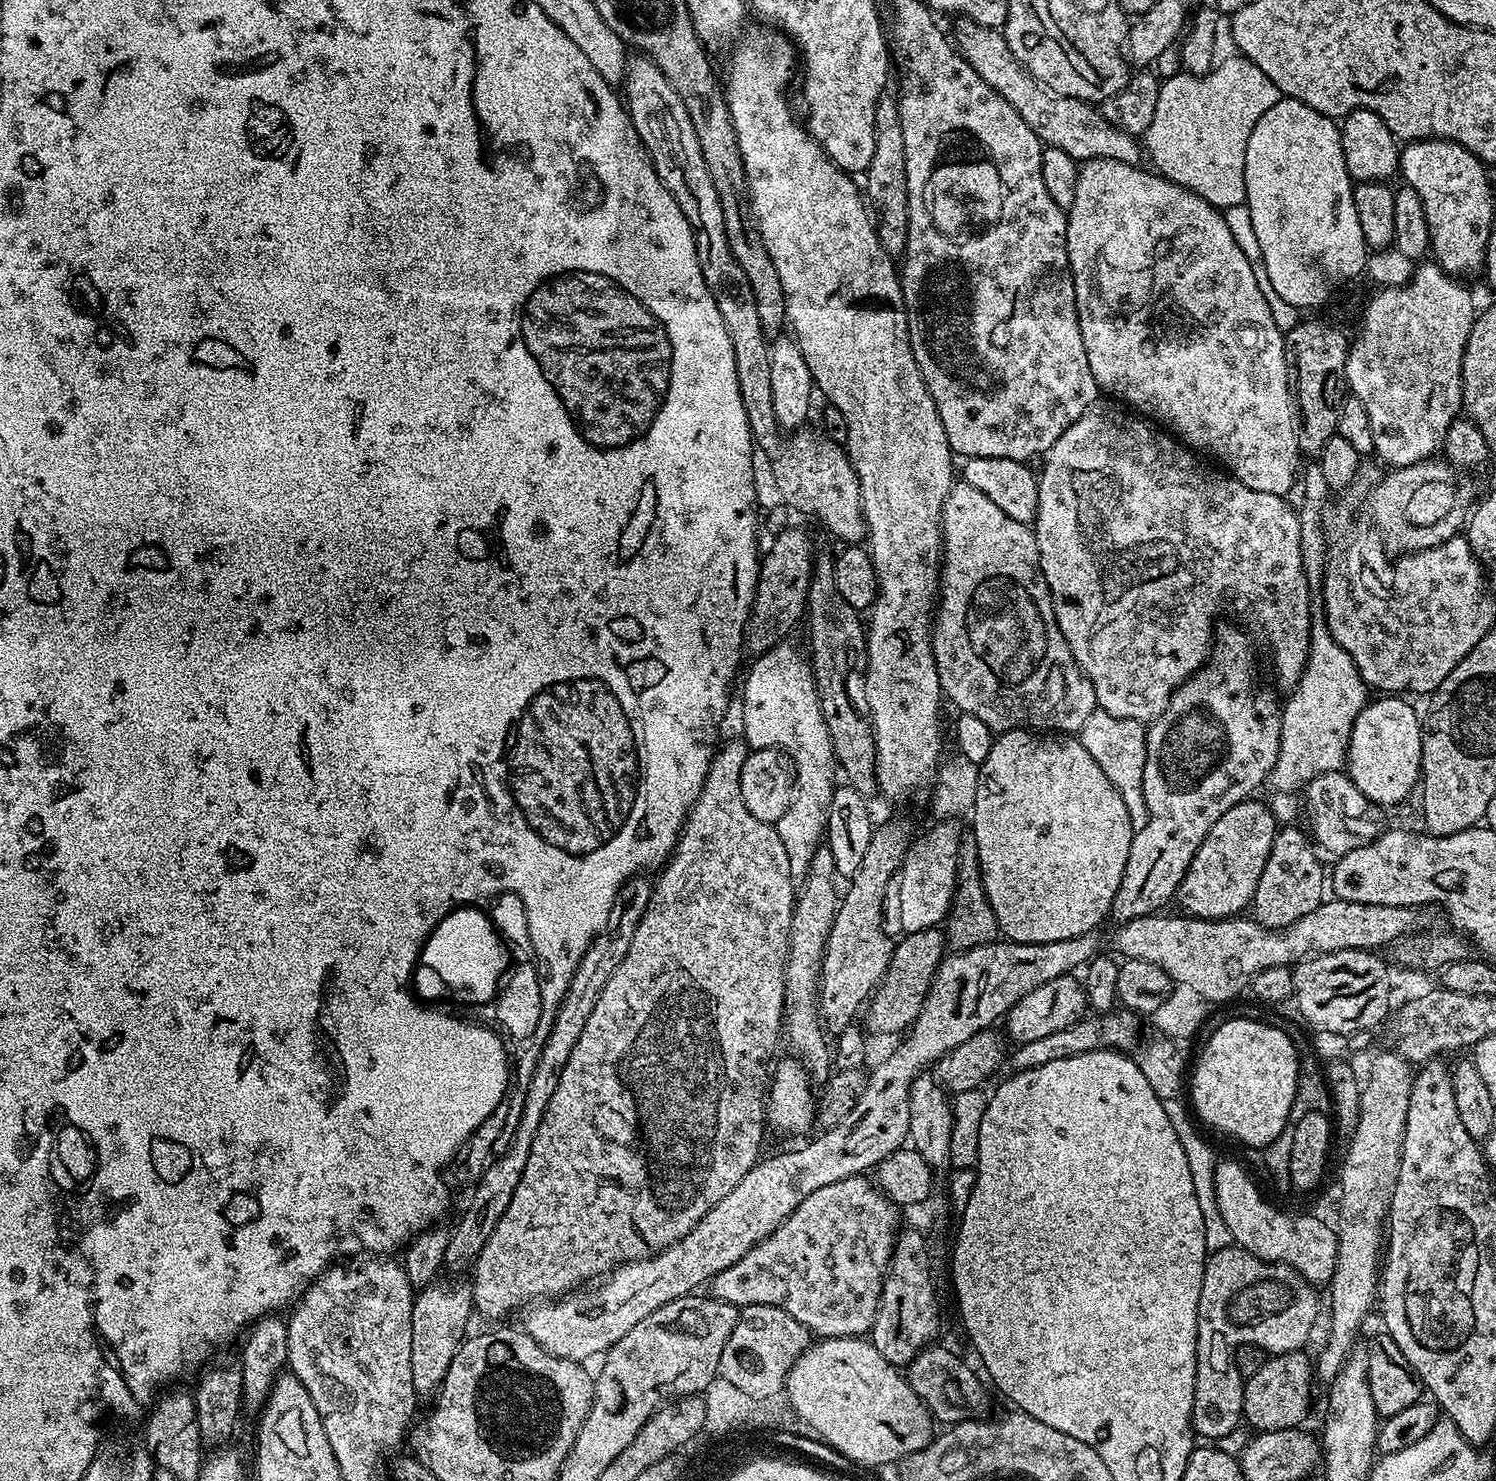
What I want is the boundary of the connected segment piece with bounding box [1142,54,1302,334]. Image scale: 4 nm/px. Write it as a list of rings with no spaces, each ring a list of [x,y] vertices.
[[[1239,54],[1231,55],[1224,61],[1221,59],[1203,76],[1179,74],[1164,80],[1160,85],[1153,121],[1142,135],[1142,144],[1147,158],[1152,159],[1151,167],[1159,175],[1223,210],[1226,226],[1250,262],[1258,288],[1270,306],[1270,314],[1274,314],[1274,322],[1286,334],[1300,324],[1302,312],[1286,302],[1268,279],[1252,216],[1244,199],[1246,142],[1250,142],[1258,118],[1262,118],[1262,114],[1266,114],[1266,110],[1282,97],[1278,86],[1274,86],[1274,82],[1254,66],[1254,62]]]

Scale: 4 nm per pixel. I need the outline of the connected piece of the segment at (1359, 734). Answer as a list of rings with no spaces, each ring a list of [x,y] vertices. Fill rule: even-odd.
[[[1384,694],[1364,705],[1364,709],[1358,714],[1358,718],[1352,727],[1352,733],[1348,739],[1348,759],[1346,771],[1348,776],[1370,798],[1370,802],[1381,806],[1387,804],[1400,804],[1408,795],[1413,795],[1420,778],[1420,759],[1422,758],[1422,727],[1421,717],[1407,704],[1407,699],[1396,694]]]

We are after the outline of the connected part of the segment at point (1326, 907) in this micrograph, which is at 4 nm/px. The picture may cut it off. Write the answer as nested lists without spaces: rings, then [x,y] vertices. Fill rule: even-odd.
[[[1335,898],[1325,899],[1310,914],[1298,918],[1285,928],[1264,928],[1255,918],[1229,918],[1227,920],[1200,920],[1197,916],[1179,914],[1180,916],[1164,916],[1168,914],[1153,914],[1134,918],[1130,922],[1119,925],[1112,936],[1113,953],[1121,952],[1121,957],[1129,960],[1145,960],[1154,962],[1172,981],[1177,984],[1186,983],[1198,990],[1209,1005],[1224,1004],[1232,1000],[1240,991],[1247,989],[1252,980],[1262,974],[1262,970],[1270,970],[1270,966],[1295,966],[1309,956],[1320,956],[1324,952],[1338,950],[1365,950],[1387,949],[1396,943],[1399,936],[1406,936],[1419,929],[1420,923],[1428,918],[1429,909],[1421,906],[1370,906],[1362,902],[1346,902]]]

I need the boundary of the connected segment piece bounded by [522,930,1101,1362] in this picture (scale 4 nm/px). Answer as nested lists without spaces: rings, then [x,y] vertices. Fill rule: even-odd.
[[[1093,930],[1074,938],[1062,938],[1062,942],[1045,944],[1014,944],[1000,938],[991,944],[945,955],[934,974],[915,1024],[907,1029],[903,1037],[905,1040],[897,1046],[893,1056],[886,1057],[873,1072],[871,1070],[867,1073],[866,1090],[862,1090],[858,1106],[854,1106],[854,1110],[850,1110],[850,1114],[846,1114],[846,1118],[842,1118],[838,1126],[813,1135],[809,1144],[804,1144],[793,1152],[780,1152],[777,1156],[765,1155],[757,1160],[746,1178],[742,1178],[742,1182],[738,1182],[738,1186],[734,1186],[734,1190],[730,1190],[730,1194],[726,1194],[726,1198],[722,1198],[722,1202],[718,1202],[718,1206],[714,1206],[714,1210],[710,1210],[706,1218],[702,1218],[702,1222],[698,1222],[698,1226],[694,1226],[694,1230],[686,1234],[686,1238],[663,1248],[661,1252],[653,1252],[642,1260],[631,1260],[629,1264],[612,1269],[591,1286],[581,1287],[559,1298],[533,1303],[523,1313],[525,1316],[522,1331],[534,1338],[534,1342],[538,1342],[542,1350],[554,1354],[559,1360],[588,1362],[591,1356],[599,1357],[607,1352],[614,1346],[614,1342],[618,1342],[618,1338],[626,1338],[626,1334],[630,1334],[630,1330],[634,1330],[634,1326],[638,1326],[638,1322],[642,1322],[646,1314],[654,1314],[654,1310],[658,1310],[658,1306],[666,1306],[666,1302],[693,1295],[700,1290],[696,1288],[703,1284],[705,1287],[722,1270],[734,1266],[738,1258],[750,1254],[750,1250],[754,1250],[754,1246],[766,1239],[771,1232],[778,1230],[778,1226],[782,1226],[782,1222],[790,1218],[790,1214],[794,1214],[794,1210],[798,1210],[798,1206],[802,1206],[802,1202],[806,1202],[806,1198],[810,1198],[814,1190],[822,1190],[822,1186],[831,1186],[833,1182],[842,1182],[842,1178],[871,1173],[877,1164],[894,1154],[894,1150],[909,1143],[910,1086],[927,1069],[924,1067],[927,1064],[928,1067],[935,1065],[954,1046],[962,1046],[966,1038],[974,1038],[974,1034],[991,1029],[995,1025],[992,1023],[1007,1016],[1014,1002],[1030,994],[1030,990],[1038,990],[1038,986],[1059,976],[1075,973],[1075,968],[1083,969],[1101,951],[1100,934]]]

